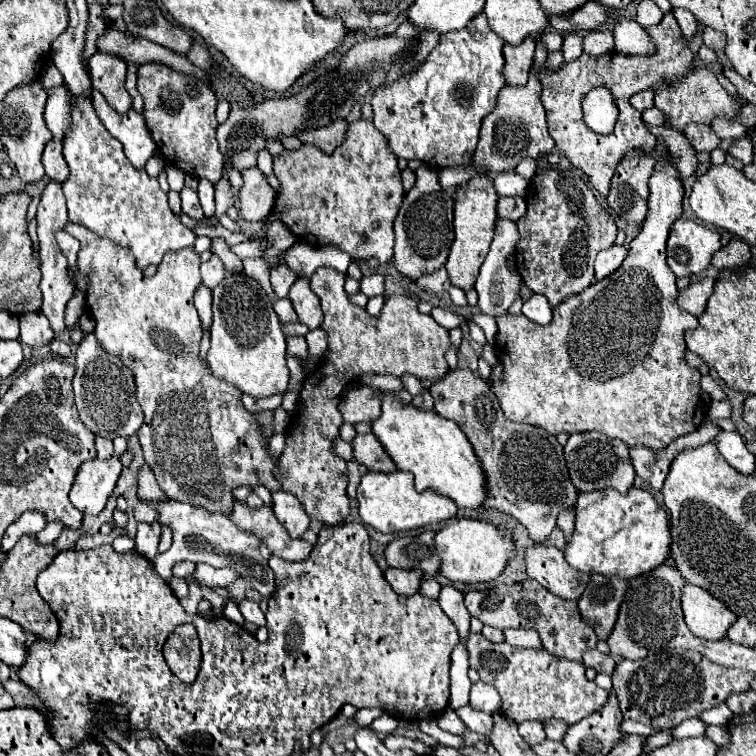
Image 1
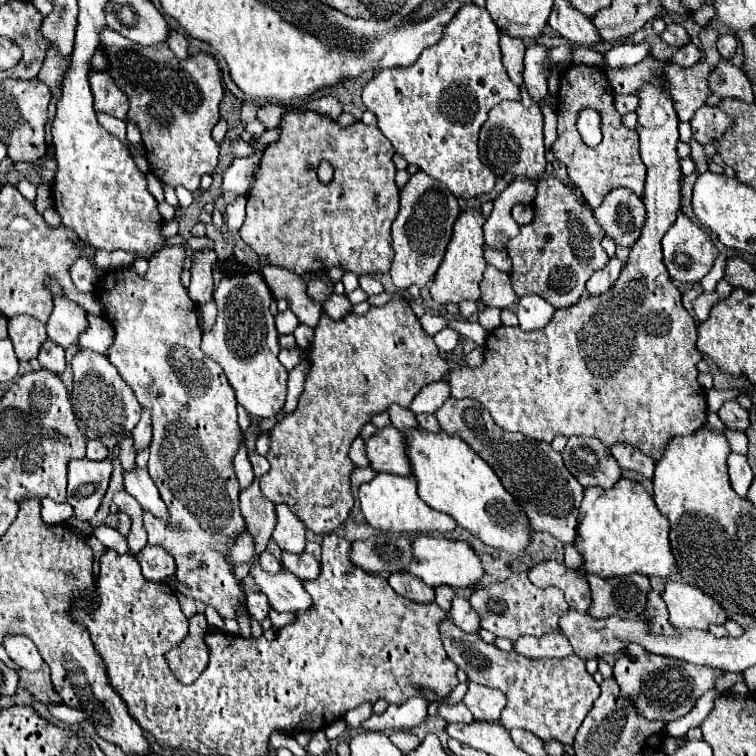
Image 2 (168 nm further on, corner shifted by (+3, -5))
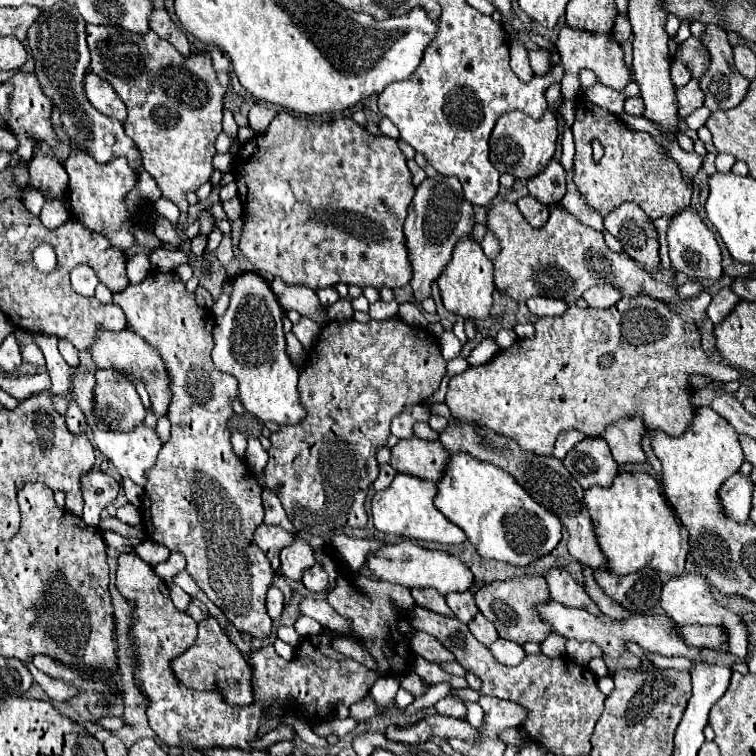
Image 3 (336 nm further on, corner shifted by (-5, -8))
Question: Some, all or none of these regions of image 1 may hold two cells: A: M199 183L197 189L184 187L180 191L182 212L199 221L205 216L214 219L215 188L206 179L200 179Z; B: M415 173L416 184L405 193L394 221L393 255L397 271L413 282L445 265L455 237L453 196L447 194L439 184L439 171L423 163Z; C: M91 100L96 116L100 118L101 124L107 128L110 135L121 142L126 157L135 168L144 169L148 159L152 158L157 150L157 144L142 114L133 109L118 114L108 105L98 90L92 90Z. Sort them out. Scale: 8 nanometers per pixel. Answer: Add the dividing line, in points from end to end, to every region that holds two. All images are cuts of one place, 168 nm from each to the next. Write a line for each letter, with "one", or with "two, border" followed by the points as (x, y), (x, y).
A: two, border (197, 188), (198, 200), (204, 216)
B: one
C: one

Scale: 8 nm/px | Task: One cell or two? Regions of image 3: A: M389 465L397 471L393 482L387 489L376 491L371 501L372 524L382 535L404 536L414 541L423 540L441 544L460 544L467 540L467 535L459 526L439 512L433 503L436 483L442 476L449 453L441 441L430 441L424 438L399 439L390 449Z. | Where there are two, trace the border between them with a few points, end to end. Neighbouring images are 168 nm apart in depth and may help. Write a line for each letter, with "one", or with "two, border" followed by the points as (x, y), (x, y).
A: two, border (398, 473), (408, 473), (436, 482)

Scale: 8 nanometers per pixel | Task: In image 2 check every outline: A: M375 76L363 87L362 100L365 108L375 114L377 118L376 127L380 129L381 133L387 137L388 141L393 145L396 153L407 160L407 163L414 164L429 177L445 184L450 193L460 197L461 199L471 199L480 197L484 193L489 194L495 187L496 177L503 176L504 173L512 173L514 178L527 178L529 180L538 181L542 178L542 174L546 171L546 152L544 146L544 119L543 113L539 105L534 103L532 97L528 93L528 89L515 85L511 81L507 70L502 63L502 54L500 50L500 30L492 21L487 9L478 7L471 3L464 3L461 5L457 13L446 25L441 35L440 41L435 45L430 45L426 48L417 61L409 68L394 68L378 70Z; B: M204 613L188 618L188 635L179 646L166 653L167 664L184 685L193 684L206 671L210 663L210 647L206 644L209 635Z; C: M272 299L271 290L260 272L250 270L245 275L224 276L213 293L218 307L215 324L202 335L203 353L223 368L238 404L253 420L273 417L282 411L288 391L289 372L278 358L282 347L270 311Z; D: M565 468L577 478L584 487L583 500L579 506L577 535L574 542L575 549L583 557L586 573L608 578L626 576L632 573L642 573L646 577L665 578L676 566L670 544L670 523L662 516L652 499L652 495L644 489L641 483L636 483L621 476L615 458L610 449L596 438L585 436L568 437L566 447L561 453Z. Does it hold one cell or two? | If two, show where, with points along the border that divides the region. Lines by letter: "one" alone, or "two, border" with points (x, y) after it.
A: two, border (522, 87), (519, 99), (502, 100), (487, 114), (479, 129), (478, 157), (496, 176)
B: one
C: one
D: two, border (620, 475), (609, 488), (597, 485), (584, 488)

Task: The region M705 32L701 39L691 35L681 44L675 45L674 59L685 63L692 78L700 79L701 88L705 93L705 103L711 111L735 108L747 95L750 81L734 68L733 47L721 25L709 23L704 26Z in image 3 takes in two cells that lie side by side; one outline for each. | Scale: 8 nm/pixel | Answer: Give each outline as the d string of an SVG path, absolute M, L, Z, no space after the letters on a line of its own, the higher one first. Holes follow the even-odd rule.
M709 23L704 27L705 32L700 40L710 56L709 67L700 78L701 88L705 93L704 105L711 111L735 108L747 95L750 81L734 68L733 47L728 42L727 34L723 31L722 26Z
M691 35L681 44L675 45L674 59L679 59L685 63L692 78L700 79L709 67L710 56L707 48L703 46L697 36Z

